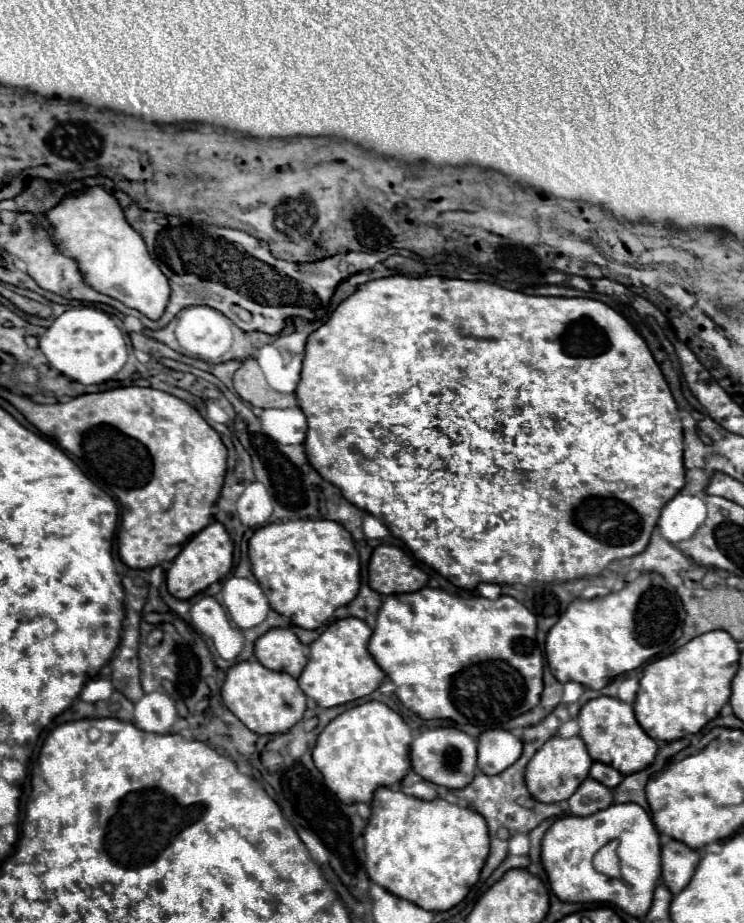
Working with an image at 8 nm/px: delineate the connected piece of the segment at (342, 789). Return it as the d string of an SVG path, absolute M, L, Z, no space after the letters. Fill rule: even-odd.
M367 701L337 715L319 735L313 761L323 773L327 787L343 803L367 803L377 787L399 785L411 769L409 747L413 735L409 725L381 701Z

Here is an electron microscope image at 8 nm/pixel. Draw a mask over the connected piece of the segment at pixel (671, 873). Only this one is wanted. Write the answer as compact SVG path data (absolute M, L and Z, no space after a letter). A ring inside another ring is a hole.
M669 839L669 843L663 847L663 855L661 855L663 885L667 885L673 891L673 895L677 895L685 887L685 883L689 883L689 879L693 877L693 871L697 867L699 859L701 859L699 851L687 847L685 843L681 843L677 839Z

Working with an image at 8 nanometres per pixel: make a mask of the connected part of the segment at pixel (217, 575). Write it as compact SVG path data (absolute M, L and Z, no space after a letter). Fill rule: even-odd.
M219 521L209 523L205 529L201 529L189 543L183 547L183 551L177 555L177 559L171 561L171 567L167 569L167 589L177 599L191 599L193 595L205 591L211 583L221 581L233 565L233 541L225 527Z

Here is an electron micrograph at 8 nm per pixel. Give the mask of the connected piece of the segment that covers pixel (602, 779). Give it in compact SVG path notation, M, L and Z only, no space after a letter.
M593 763L589 775L591 775L593 779L597 779L599 783L611 787L611 789L617 787L617 783L621 783L621 779L623 779L623 775L621 775L617 769L613 769L613 767L605 765L605 763Z

